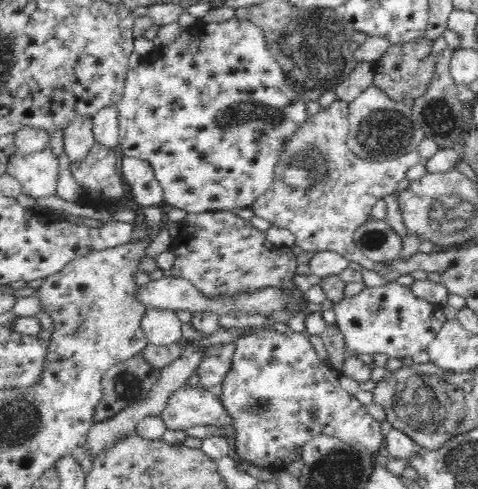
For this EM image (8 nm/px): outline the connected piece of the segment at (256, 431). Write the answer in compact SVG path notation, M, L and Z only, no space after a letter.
M285 327L254 331L234 341L232 369L223 379L221 398L235 422L236 451L233 454L237 460L274 473L286 469L292 461L302 460L304 445L318 435L336 437L371 456L376 455L385 443L381 423L368 414L367 406L362 405L355 395L349 395L340 387L339 375L324 365L310 341L311 333L307 330L297 333Z

